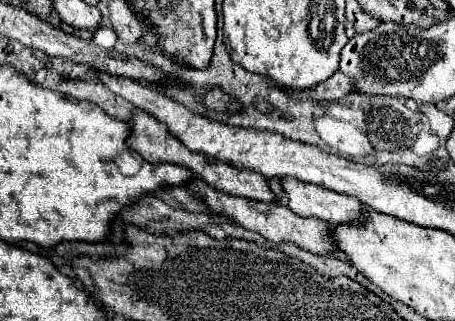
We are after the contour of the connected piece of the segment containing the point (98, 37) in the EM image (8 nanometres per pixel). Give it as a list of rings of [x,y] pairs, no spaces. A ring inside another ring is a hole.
[[[103,22],[103,28],[97,30],[97,34],[93,34],[93,42],[95,42],[97,46],[101,46],[103,50],[115,48],[117,36],[115,36],[115,32],[111,30],[111,24],[109,24],[109,22]]]

